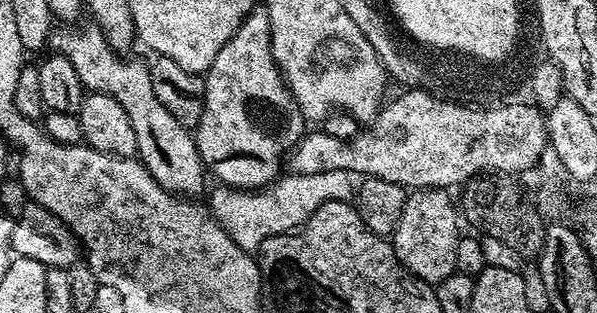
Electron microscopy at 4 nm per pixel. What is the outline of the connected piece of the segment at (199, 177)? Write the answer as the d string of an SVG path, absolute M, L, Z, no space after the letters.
M95 24L87 25L57 29L50 39L51 49L64 54L66 60L74 64L85 91L114 96L114 100L118 100L118 104L126 108L126 116L130 116L130 124L134 128L138 160L146 168L146 172L150 172L150 176L158 180L162 189L177 196L203 195L206 167L196 147L193 131L178 124L174 115L158 101L158 96L154 96L148 62L128 58L132 56L125 56L121 51L110 48L100 29Z

